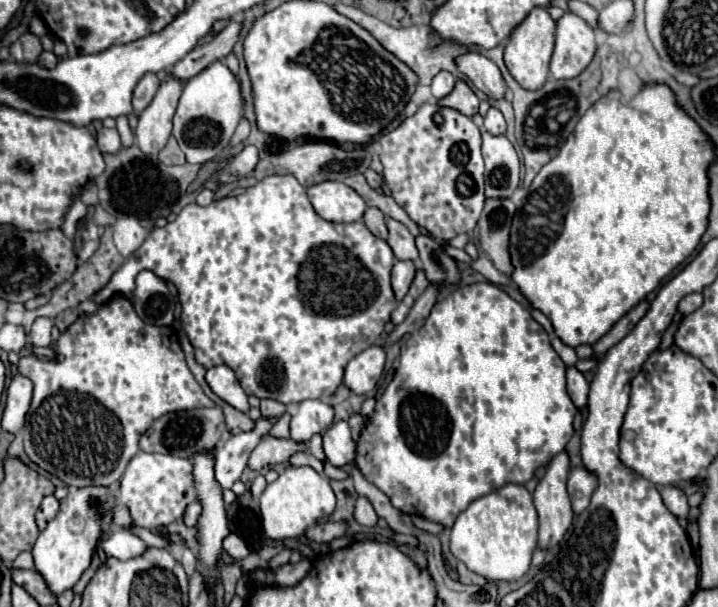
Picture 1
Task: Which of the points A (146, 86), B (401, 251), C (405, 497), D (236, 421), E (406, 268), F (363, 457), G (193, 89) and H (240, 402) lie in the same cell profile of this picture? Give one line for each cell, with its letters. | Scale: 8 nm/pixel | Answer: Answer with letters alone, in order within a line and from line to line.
A
B
C F
D
E
G
H

